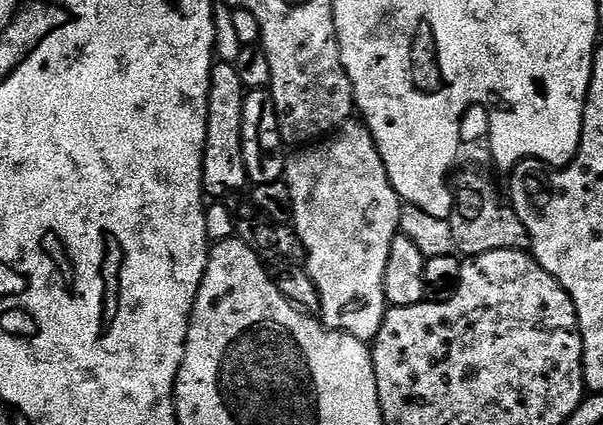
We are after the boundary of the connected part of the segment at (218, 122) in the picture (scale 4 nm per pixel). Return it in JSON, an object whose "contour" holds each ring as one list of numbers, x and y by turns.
{"contour":[[213,62,208,93,208,144,204,147,204,189,209,196,224,197,240,191,249,182,242,157,242,109,246,88,238,81,231,62]]}

